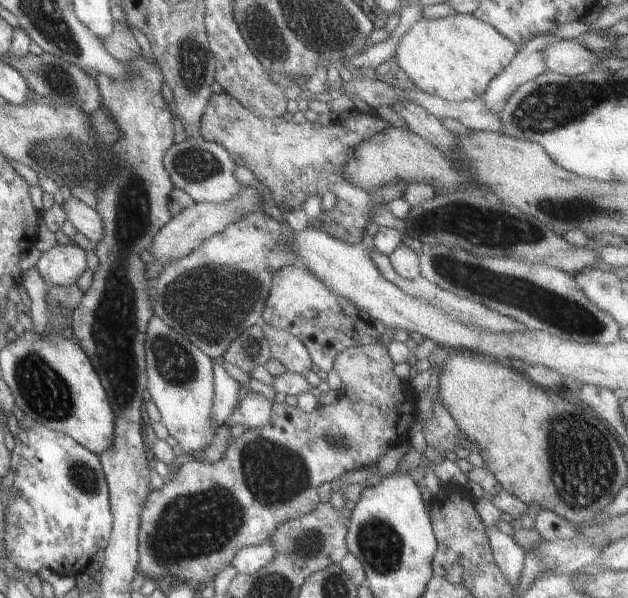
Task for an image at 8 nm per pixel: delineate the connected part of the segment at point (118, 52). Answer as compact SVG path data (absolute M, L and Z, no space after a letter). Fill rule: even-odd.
M113 20L111 34L107 38L103 38L100 43L105 48L105 52L119 62L131 62L133 58L137 58L137 54L141 54L133 32L122 21Z

